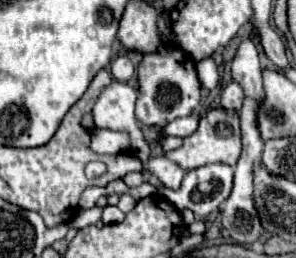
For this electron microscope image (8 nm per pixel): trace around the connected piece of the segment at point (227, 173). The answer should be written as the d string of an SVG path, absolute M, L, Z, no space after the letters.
M208 164L186 172L180 190L160 188L162 198L176 210L192 210L196 216L208 216L230 196L234 168L228 164Z

